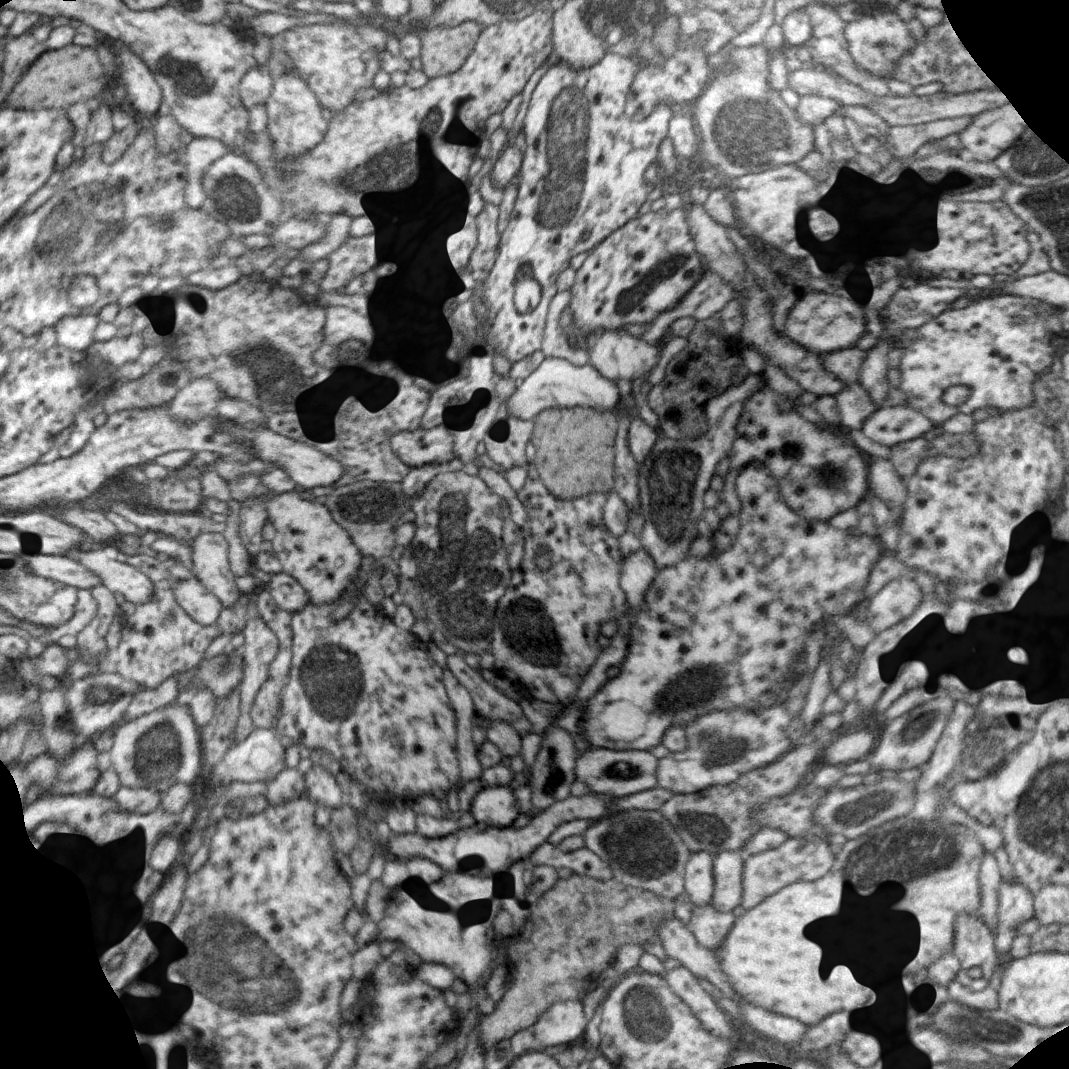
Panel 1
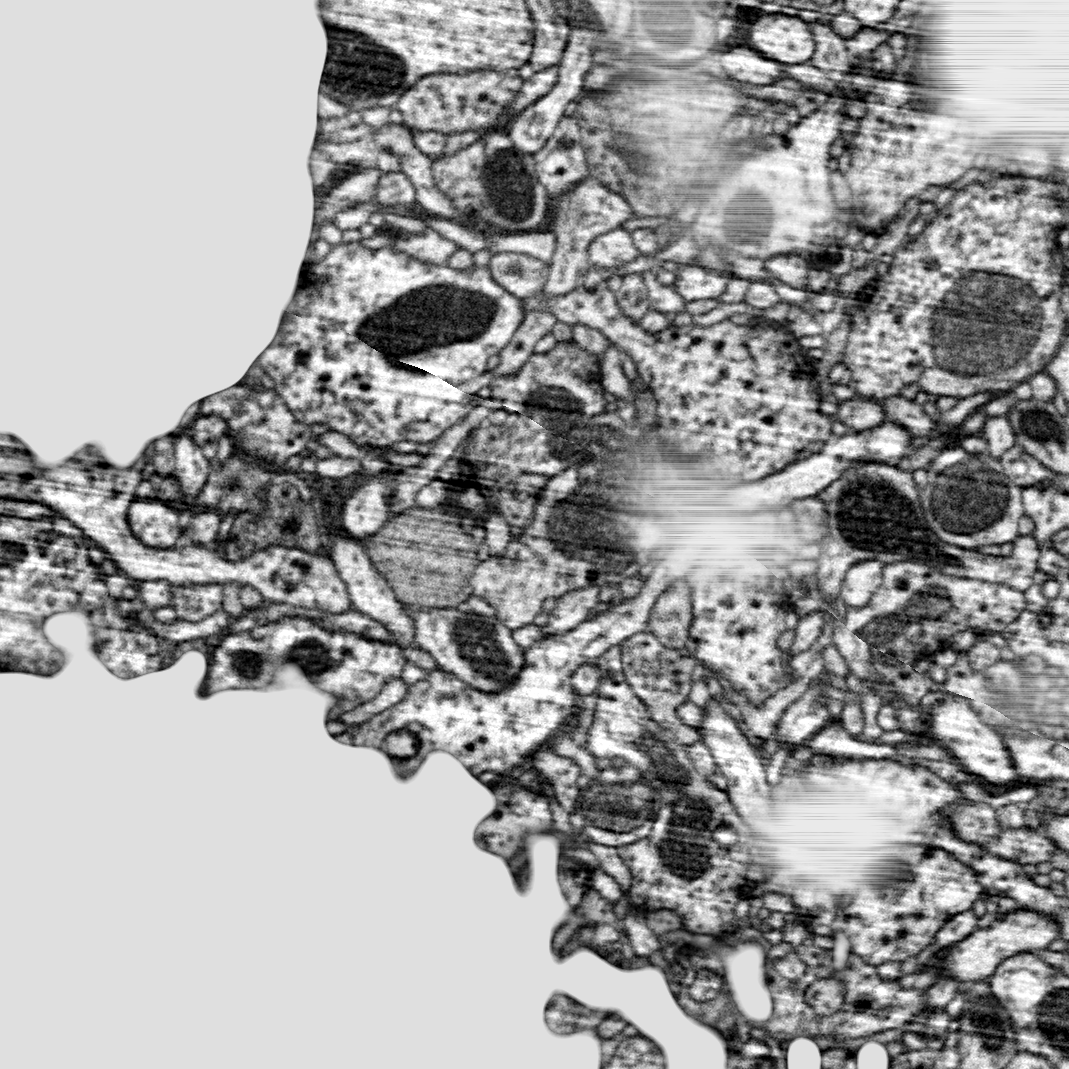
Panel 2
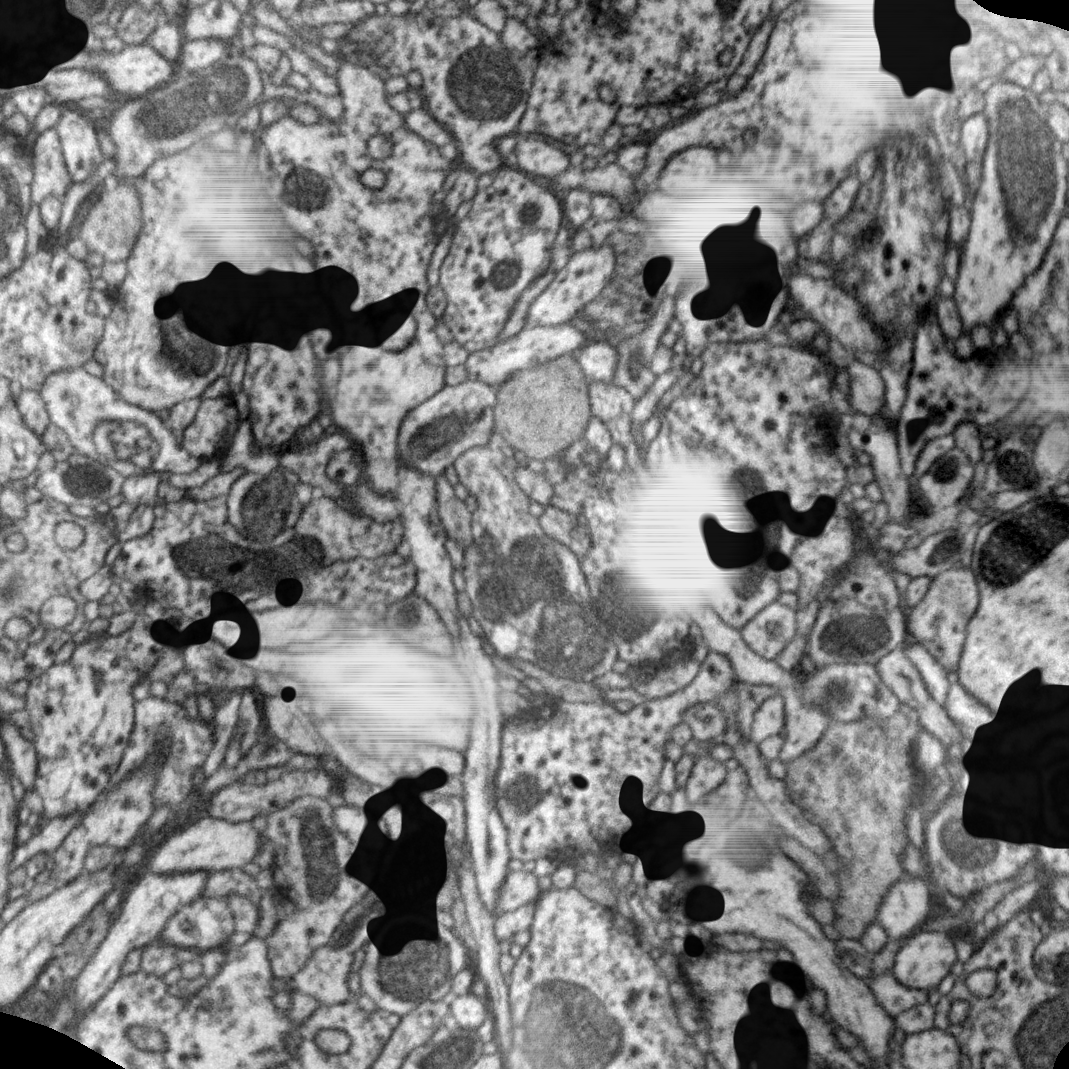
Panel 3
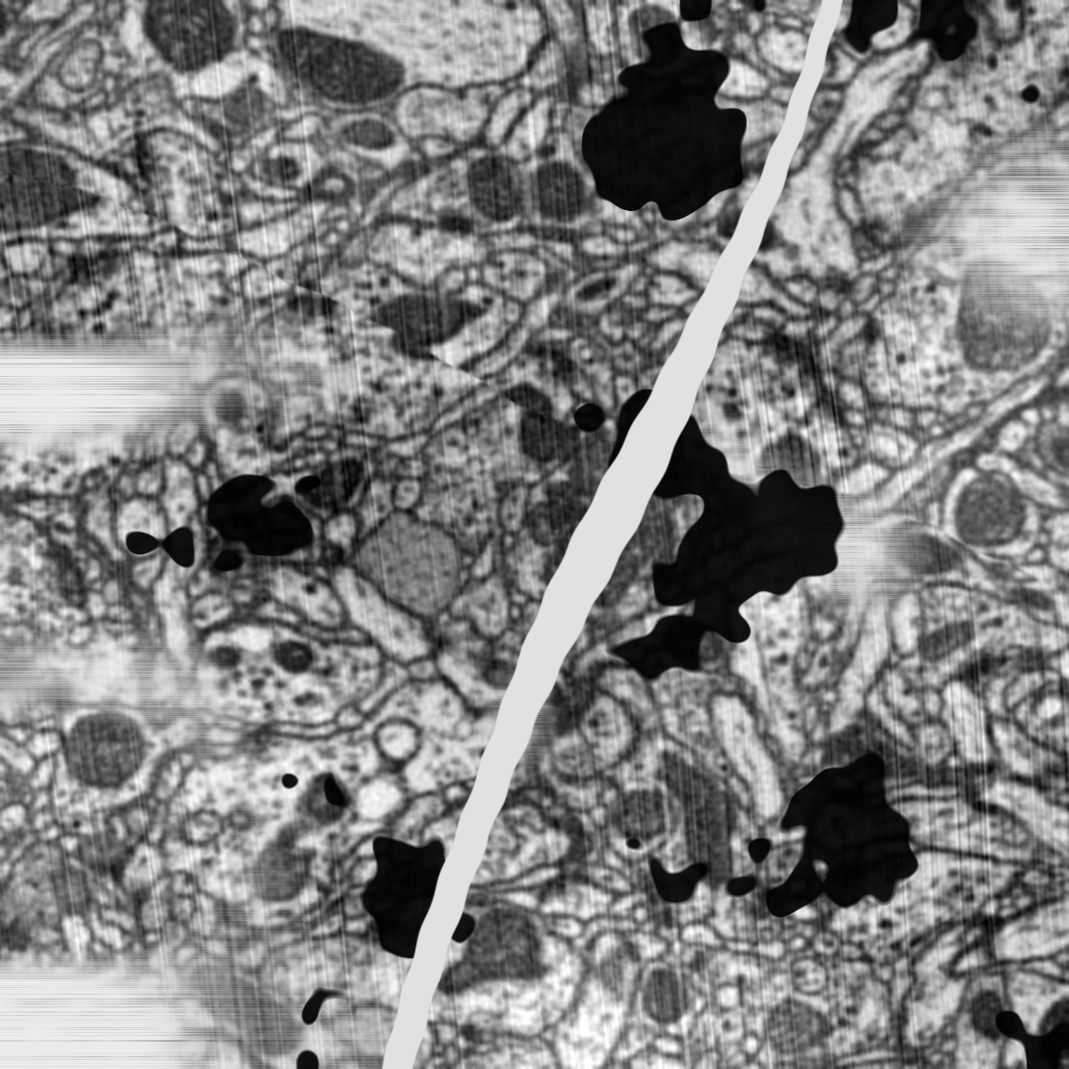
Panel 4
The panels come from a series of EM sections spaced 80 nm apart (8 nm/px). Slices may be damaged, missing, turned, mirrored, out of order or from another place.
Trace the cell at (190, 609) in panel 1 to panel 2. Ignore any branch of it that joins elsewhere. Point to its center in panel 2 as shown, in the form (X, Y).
(861, 584)

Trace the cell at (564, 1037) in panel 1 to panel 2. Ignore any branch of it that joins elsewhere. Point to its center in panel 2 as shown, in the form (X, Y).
(744, 66)

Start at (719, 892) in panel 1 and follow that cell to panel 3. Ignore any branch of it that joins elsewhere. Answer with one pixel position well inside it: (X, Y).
(933, 674)

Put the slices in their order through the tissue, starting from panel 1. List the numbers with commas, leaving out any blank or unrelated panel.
1, 4, 3, 2

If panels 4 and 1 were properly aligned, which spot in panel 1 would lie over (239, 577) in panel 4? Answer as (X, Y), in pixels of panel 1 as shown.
(699, 340)

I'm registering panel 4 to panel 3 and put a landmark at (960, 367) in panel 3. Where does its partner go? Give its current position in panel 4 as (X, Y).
(172, 193)

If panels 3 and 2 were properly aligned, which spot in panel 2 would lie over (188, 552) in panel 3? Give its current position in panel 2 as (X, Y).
(685, 866)

